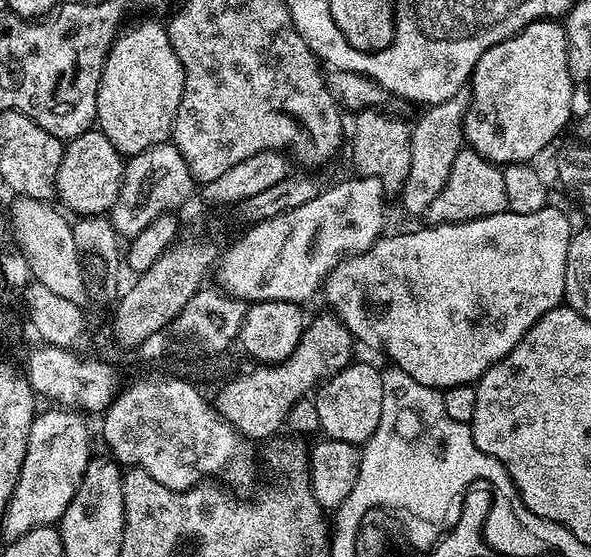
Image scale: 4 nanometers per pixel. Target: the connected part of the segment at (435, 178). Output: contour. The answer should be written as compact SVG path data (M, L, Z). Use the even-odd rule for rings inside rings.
M463 89L458 95L425 108L421 112L422 117L413 124L410 172L404 180L404 188L398 193L406 212L427 214L429 203L434 199L436 192L443 187L444 180L449 177L454 158L464 145L464 117L469 104L469 92Z

